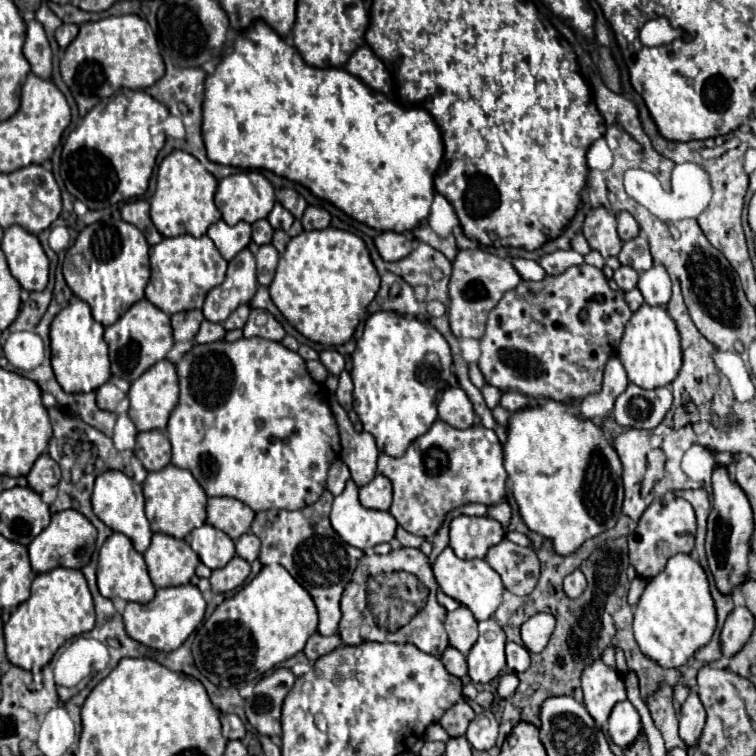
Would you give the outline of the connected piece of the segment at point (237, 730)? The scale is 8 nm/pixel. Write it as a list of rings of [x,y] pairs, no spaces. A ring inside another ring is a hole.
[[[220,714],[220,722],[222,722],[222,734],[226,740],[242,740],[244,738],[246,728],[236,714]]]

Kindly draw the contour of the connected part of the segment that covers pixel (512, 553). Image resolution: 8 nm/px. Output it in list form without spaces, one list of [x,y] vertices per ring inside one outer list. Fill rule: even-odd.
[[[504,538],[498,546],[488,550],[486,562],[500,574],[506,590],[512,594],[528,596],[536,588],[540,562],[532,548],[512,544]]]

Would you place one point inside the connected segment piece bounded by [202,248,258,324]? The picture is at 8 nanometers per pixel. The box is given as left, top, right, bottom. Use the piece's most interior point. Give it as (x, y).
(240, 285)

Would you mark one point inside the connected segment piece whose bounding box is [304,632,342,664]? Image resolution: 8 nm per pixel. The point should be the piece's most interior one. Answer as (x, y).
(317, 645)

